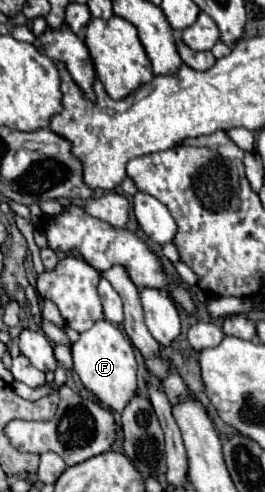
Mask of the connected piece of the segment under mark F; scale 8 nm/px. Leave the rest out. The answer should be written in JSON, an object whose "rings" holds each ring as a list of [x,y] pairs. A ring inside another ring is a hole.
{"rings":[[[95,321],[91,329],[83,331],[79,339],[71,345],[73,351],[73,371],[79,375],[81,383],[95,393],[95,397],[111,411],[123,411],[127,401],[135,397],[137,389],[137,361],[133,345],[127,337],[109,321]]]}

